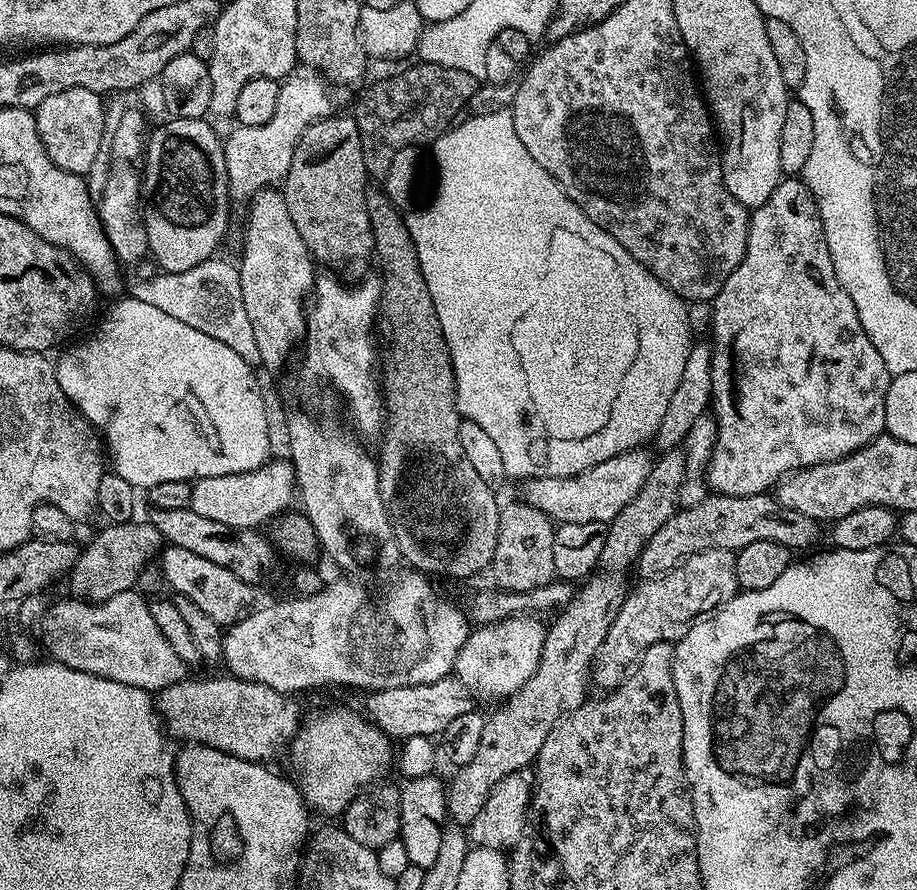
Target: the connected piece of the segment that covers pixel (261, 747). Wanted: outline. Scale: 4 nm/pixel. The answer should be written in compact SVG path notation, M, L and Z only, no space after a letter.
M223 675L209 680L185 678L155 693L154 703L163 727L177 741L205 744L243 760L272 762L268 760L283 752L285 755L302 723L300 704L296 701L299 699L258 682Z

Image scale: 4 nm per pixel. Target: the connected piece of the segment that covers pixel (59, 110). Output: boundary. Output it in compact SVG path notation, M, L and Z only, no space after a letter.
M75 88L62 90L62 94L50 94L50 98L43 100L34 110L42 146L49 158L62 170L72 172L75 176L84 176L97 167L100 147L106 144L104 100L105 97L99 92Z

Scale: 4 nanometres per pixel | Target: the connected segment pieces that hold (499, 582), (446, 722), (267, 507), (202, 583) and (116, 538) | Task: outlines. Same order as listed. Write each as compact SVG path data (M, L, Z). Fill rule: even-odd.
M523 502L504 504L500 509L498 546L494 546L494 558L490 573L496 579L495 587L506 592L529 592L553 583L557 579L554 570L554 522L542 510Z
M445 678L433 684L402 686L381 692L367 693L363 711L393 741L403 742L411 736L439 737L440 733L458 718L458 714L473 711L473 697L455 679ZM368 711L368 712L367 712Z
M269 459L268 463L258 470L242 474L218 474L214 478L195 481L192 484L191 508L198 514L211 518L214 522L222 522L226 526L259 529L264 526L260 524L267 525L275 521L297 495L296 469L287 459L276 459Z
M182 546L165 547L158 563L163 583L168 588L172 587L176 596L190 598L190 602L194 602L198 610L203 610L221 626L242 622L242 618L246 618L257 607L258 601L252 593L255 592L253 585L242 582L238 574L230 574L230 570L200 557L199 554L193 554L191 550L182 550Z
M151 522L136 523L108 524L88 545L80 548L80 557L70 573L71 595L75 599L99 602L136 588L136 579L144 565L153 563L162 548L160 531Z

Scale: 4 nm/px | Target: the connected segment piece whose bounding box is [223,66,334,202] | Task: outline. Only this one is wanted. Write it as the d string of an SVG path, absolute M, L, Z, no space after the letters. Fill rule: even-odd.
M297 66L280 81L274 118L270 118L266 126L233 127L228 140L226 136L223 141L228 195L233 201L248 202L266 186L276 186L283 181L284 175L290 170L290 162L302 134L314 122L333 115L331 90L329 81L313 68Z

